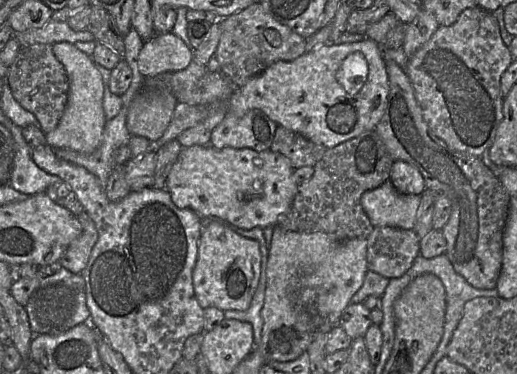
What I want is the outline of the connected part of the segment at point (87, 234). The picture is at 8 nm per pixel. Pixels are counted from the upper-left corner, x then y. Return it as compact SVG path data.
M86 211L78 214L77 218L81 224L81 233L69 245L58 263L74 274L81 274L98 239L98 233L94 221Z

